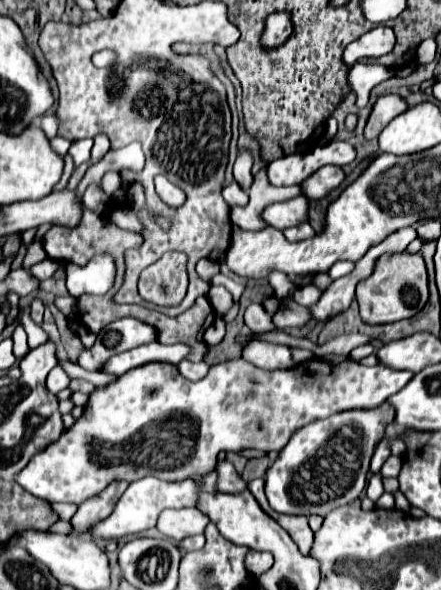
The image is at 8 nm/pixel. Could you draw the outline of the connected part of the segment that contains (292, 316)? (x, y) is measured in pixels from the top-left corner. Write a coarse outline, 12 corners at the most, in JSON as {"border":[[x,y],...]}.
{"border":[[284,301],[274,313],[276,329],[302,327],[310,321],[306,307]]}

